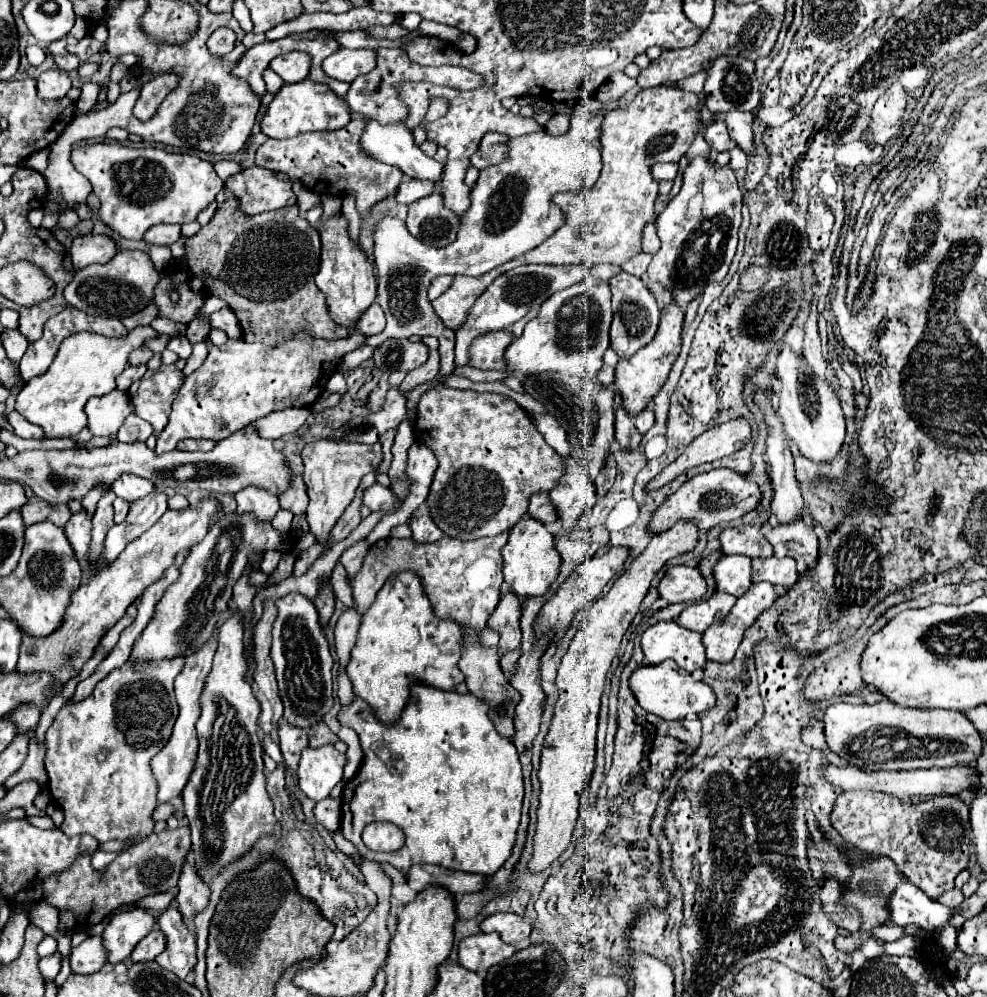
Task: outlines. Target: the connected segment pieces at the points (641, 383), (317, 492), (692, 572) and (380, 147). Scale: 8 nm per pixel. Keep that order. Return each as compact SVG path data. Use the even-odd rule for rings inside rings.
M672 302L666 306L666 312L660 318L660 330L656 332L656 338L652 344L644 346L644 350L638 350L632 358L620 360L616 366L616 376L614 376L614 388L622 396L622 406L624 410L636 418L642 410L648 408L652 398L658 394L662 384L668 378L668 372L672 368L672 362L680 354L680 332L682 332L682 310Z
M314 440L302 450L304 460L304 484L310 498L308 504L308 524L310 532L316 536L316 542L328 542L330 532L344 514L346 506L352 502L360 478L378 468L382 462L382 444L352 444L352 442L332 442L332 440Z
M674 566L666 570L660 586L660 598L674 602L696 602L706 594L706 580L696 566Z
M368 122L364 134L362 134L362 140L360 144L364 146L364 150L368 150L374 158L378 158L380 162L386 162L386 164L394 164L398 166L406 176L414 178L414 180L430 180L434 184L438 184L442 180L442 172L444 172L444 166L440 162L436 162L434 158L426 156L420 146L416 146L414 138L412 138L412 132L406 128L406 126L380 126L378 122Z

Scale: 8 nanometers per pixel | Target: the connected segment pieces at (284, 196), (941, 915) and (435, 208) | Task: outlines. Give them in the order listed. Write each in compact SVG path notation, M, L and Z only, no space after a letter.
M260 166L246 168L228 178L226 188L240 198L246 214L260 214L296 204L296 194L290 180L278 180L276 172Z
M912 882L898 886L890 898L892 922L898 926L918 926L926 932L934 932L938 924L950 924L956 908L944 906L924 894Z
M436 190L430 196L412 202L406 226L410 234L422 240L424 244L442 248L456 240L460 216L456 216L450 208L444 206L444 198Z

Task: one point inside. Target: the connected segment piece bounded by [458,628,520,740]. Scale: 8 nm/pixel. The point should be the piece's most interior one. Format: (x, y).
(485, 680)

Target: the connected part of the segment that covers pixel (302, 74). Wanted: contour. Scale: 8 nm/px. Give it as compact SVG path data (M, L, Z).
M288 52L280 54L270 62L270 68L284 80L284 82L302 82L308 78L312 66L312 56L308 52Z

